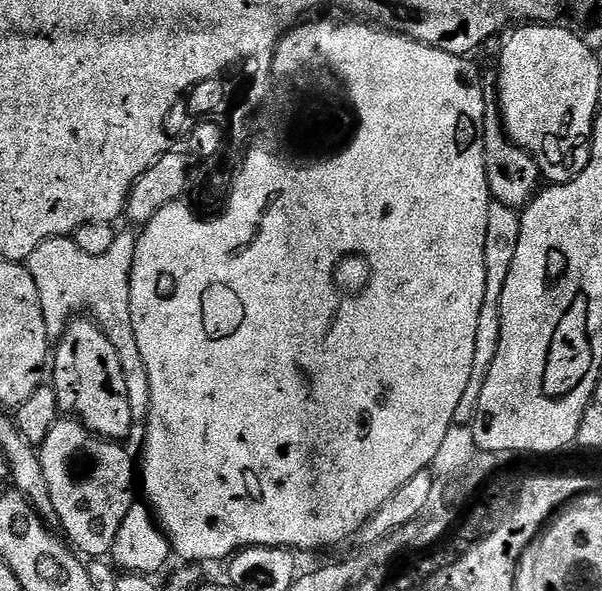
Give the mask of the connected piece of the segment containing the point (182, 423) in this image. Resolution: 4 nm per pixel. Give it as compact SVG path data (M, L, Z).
M349 18L349 21L347 21L347 22L346 22L346 24L336 24L336 22L335 22L335 21L333 21L333 20L321 20L321 21L319 21L319 22L318 22L318 24L313 24L313 25L311 25L311 26L310 26L310 25L308 25L308 27L306 27L306 28L305 28L305 37L306 37L306 38L307 38L307 42L308 42L308 43L309 43L309 45L311 45L311 44L314 44L314 43L315 43L315 42L320 42L320 43L321 43L321 52L325 52L325 56L329 56L329 60L333 60L333 64L337 64L337 68L341 68L341 72L345 72L345 77L346 77L346 78L348 78L348 79L349 79L349 88L353 88L353 101L355 101L355 102L356 102L356 103L357 103L357 108L361 108L361 136L357 136L357 144L353 144L353 148L349 148L349 152L345 152L345 156L341 156L341 160L333 160L333 164L321 164L321 168L313 168L313 169L312 169L312 170L298 170L298 169L297 169L297 168L285 168L285 164L280 164L280 163L279 163L279 161L278 161L278 160L273 160L273 156L265 156L265 152L251 152L251 153L247 153L247 154L245 154L245 155L244 155L244 156L243 156L243 159L242 159L242 160L241 160L241 161L240 161L240 164L239 164L239 165L240 165L240 166L241 166L241 167L242 167L242 168L243 168L243 169L245 169L245 172L241 172L241 180L237 180L237 192L233 192L233 204L229 204L229 208L228 208L228 209L227 209L227 214L226 214L226 215L225 215L225 220L217 220L217 224L201 224L201 220L193 220L193 216L192 216L192 214L191 214L191 213L190 213L190 211L189 211L189 210L188 210L188 206L187 206L187 203L185 203L185 202L174 202L174 203L172 203L172 204L168 204L168 205L167 205L167 206L163 206L163 207L162 207L162 208L160 208L160 210L159 210L159 211L157 211L157 212L156 212L156 214L154 214L154 215L153 215L153 216L152 216L152 217L151 217L151 219L150 219L150 220L149 220L149 221L147 221L147 222L146 222L146 223L145 223L145 225L144 225L144 226L143 226L143 227L142 227L142 228L141 228L141 229L140 229L140 232L139 232L139 235L138 235L138 236L137 236L137 245L136 245L136 246L135 246L135 258L134 258L134 259L133 259L133 265L132 265L132 266L131 266L131 326L135 326L135 342L136 342L136 344L137 344L137 345L138 345L138 346L139 346L139 354L143 354L143 366L147 366L147 382L151 382L151 406L150 406L150 407L149 407L149 416L148 416L148 418L146 418L146 419L145 419L145 421L144 421L144 422L143 422L143 428L145 428L145 449L143 449L143 450L142 450L142 452L141 452L141 462L140 462L140 458L139 458L139 488L140 488L140 491L141 491L141 488L142 488L142 490L143 490L143 491L145 491L145 496L143 496L143 500L144 500L144 503L146 503L146 504L148 504L148 506L149 506L149 510L150 510L150 512L152 512L152 513L153 513L153 515L154 515L154 517L155 517L155 519L156 519L156 521L157 521L157 523L158 523L158 524L160 524L160 526L161 526L161 531L162 531L162 532L164 532L164 533L165 533L165 535L166 535L166 536L168 536L168 538L169 538L169 547L170 547L170 549L171 549L171 552L172 552L172 555L173 555L173 556L174 556L174 557L176 557L176 559L177 559L177 556L178 556L178 558L179 558L179 559L181 559L181 562L197 562L197 561L193 561L193 560L222 560L222 562L225 562L225 561L228 561L228 560L229 560L229 559L230 559L230 558L231 558L231 557L233 557L233 555L235 555L235 554L236 554L236 552L240 552L240 551L241 551L241 549L243 549L243 548L254 548L254 547L255 547L255 546L271 546L271 547L272 547L272 548L292 548L292 549L294 549L294 550L296 550L296 551L297 551L297 552L298 552L298 553L301 553L301 554L304 554L304 552L313 552L313 551L315 551L315 550L316 550L316 548L333 548L333 547L335 547L335 546L336 546L336 544L341 544L341 543L343 543L343 542L344 542L344 540L349 540L349 539L351 539L351 538L352 538L352 536L353 536L353 539L354 539L354 537L356 537L356 536L357 536L357 535L358 535L358 533L360 533L360 531L361 531L361 527L362 527L362 526L363 526L363 525L364 525L364 524L365 524L365 523L366 523L366 522L368 522L368 520L369 520L369 519L370 519L370 518L371 518L371 514L375 514L375 510L379 510L379 506L383 506L383 502L387 502L387 498L391 498L391 494L395 494L395 490L399 490L399 486L403 486L403 485L404 485L404 484L405 484L405 483L407 483L407 481L408 481L408 480L409 480L409 479L411 479L411 478L415 478L415 474L419 474L419 473L420 473L420 472L423 472L423 471L426 471L426 469L428 469L428 468L429 468L429 467L430 467L430 465L432 465L432 462L433 462L433 459L434 459L434 458L436 458L436 455L437 455L437 454L438 454L438 453L439 453L439 448L440 448L440 446L441 446L441 445L442 445L442 444L443 444L443 438L445 438L445 437L446 437L446 436L447 436L447 432L448 432L448 430L449 430L449 428L450 428L450 427L452 427L452 426L453 426L453 425L454 425L454 422L453 422L453 419L454 419L454 418L455 418L455 410L459 410L459 406L460 406L460 405L461 405L461 403L462 403L462 402L463 402L463 394L464 394L464 393L465 393L465 391L467 391L467 382L471 382L471 370L472 370L472 369L473 369L473 367L474 367L474 366L475 366L475 334L479 334L479 310L483 310L483 302L484 302L484 301L485 301L485 295L486 295L486 294L487 294L487 266L486 266L486 265L485 265L485 247L486 247L486 246L487 246L487 214L488 214L488 213L489 213L489 205L490 205L490 203L491 203L491 197L490 197L490 195L489 195L489 187L488 187L488 186L487 186L487 166L486 166L486 165L485 165L485 147L484 147L484 146L483 146L483 118L484 118L484 117L485 117L485 90L486 90L486 85L485 85L485 84L484 84L484 83L482 83L482 84L477 84L477 72L476 72L476 70L475 70L475 69L473 69L473 68L461 68L461 64L462 64L462 61L461 61L461 60L460 60L460 59L457 59L457 58L454 58L454 56L452 56L452 55L451 55L451 54L447 54L447 53L446 53L446 52L444 52L444 51L443 51L443 50L439 50L439 49L438 49L438 48L432 48L432 47L431 47L431 46L427 46L427 45L426 45L426 44L420 44L420 42L419 42L419 41L417 41L417 40L412 40L412 39L411 39L411 37L410 37L410 36L402 36L402 35L400 35L400 34L398 34L398 33L396 33L396 32L394 32L394 31L392 31L392 30L386 30L386 29L384 29L384 28L382 28L382 27L380 27L380 26L374 26L374 25L373 25L373 24L372 24L372 23L369 23L369 22L358 22L358 21L357 21L357 20L356 20L356 19L353 19L353 18Z

